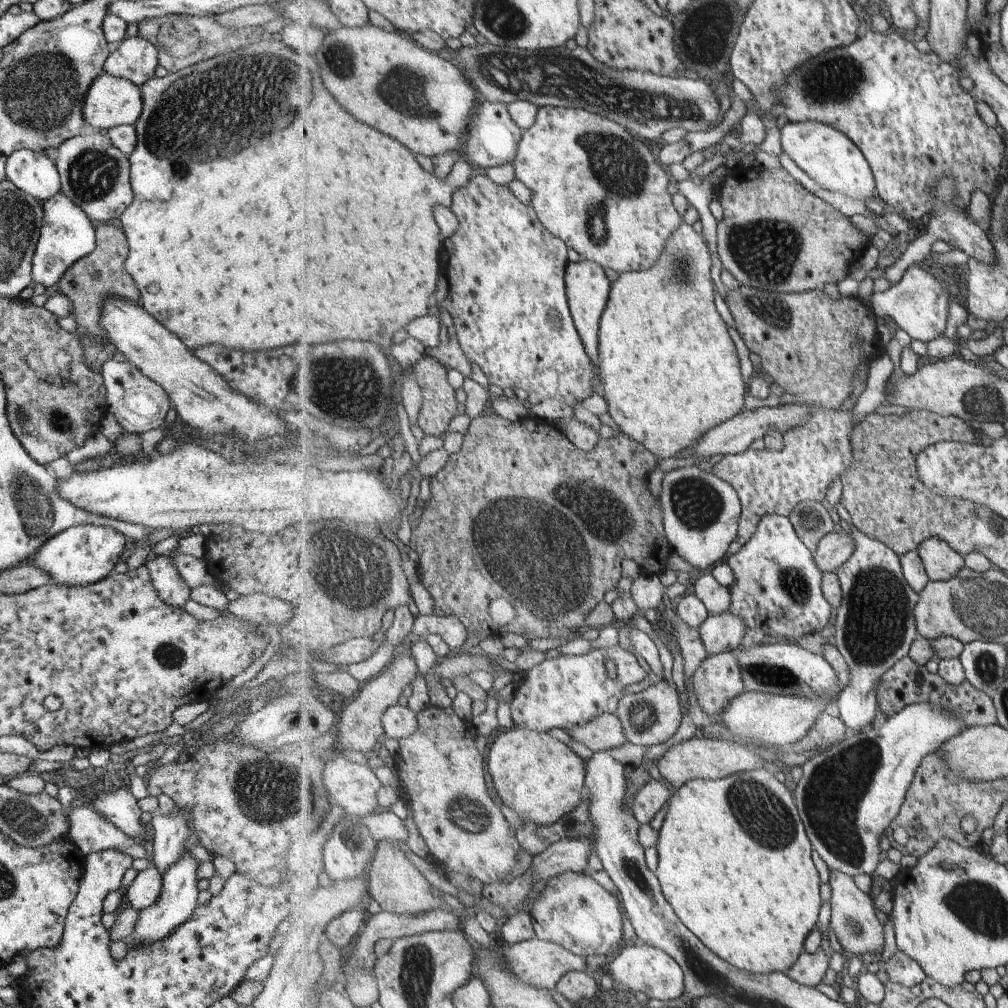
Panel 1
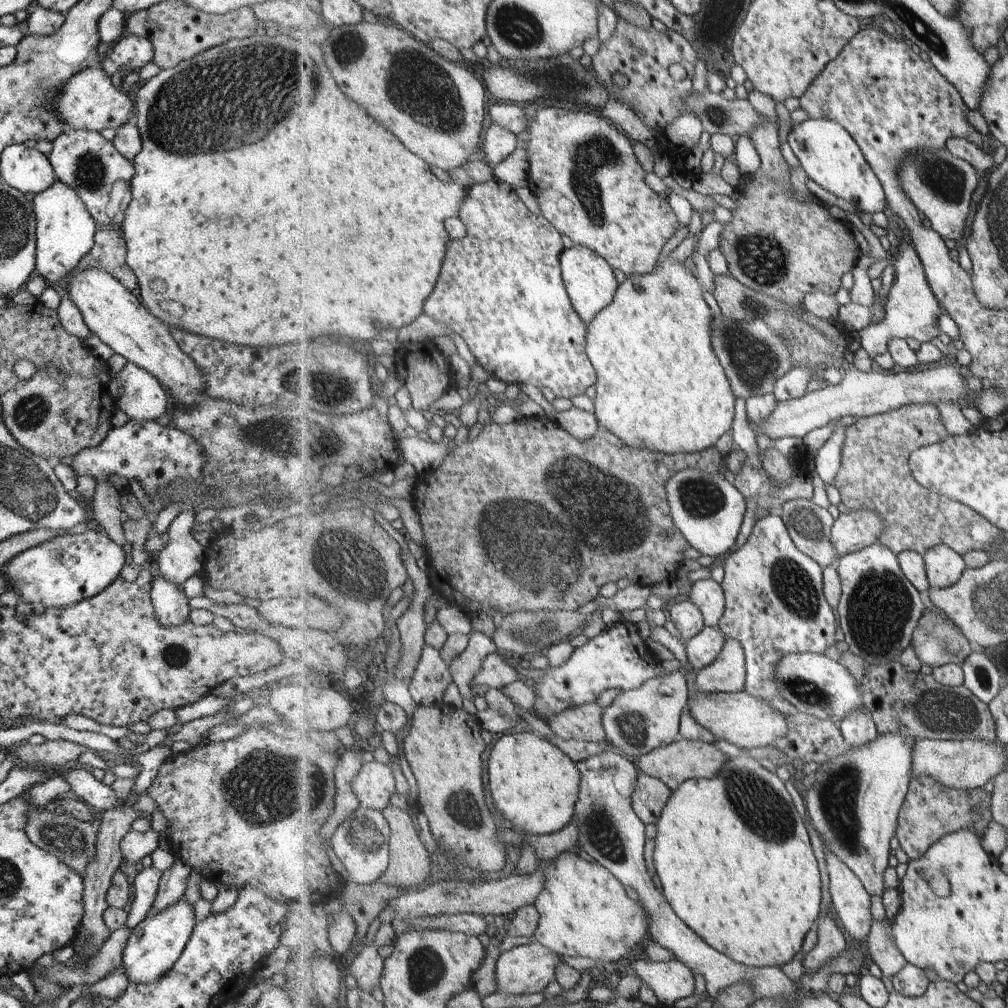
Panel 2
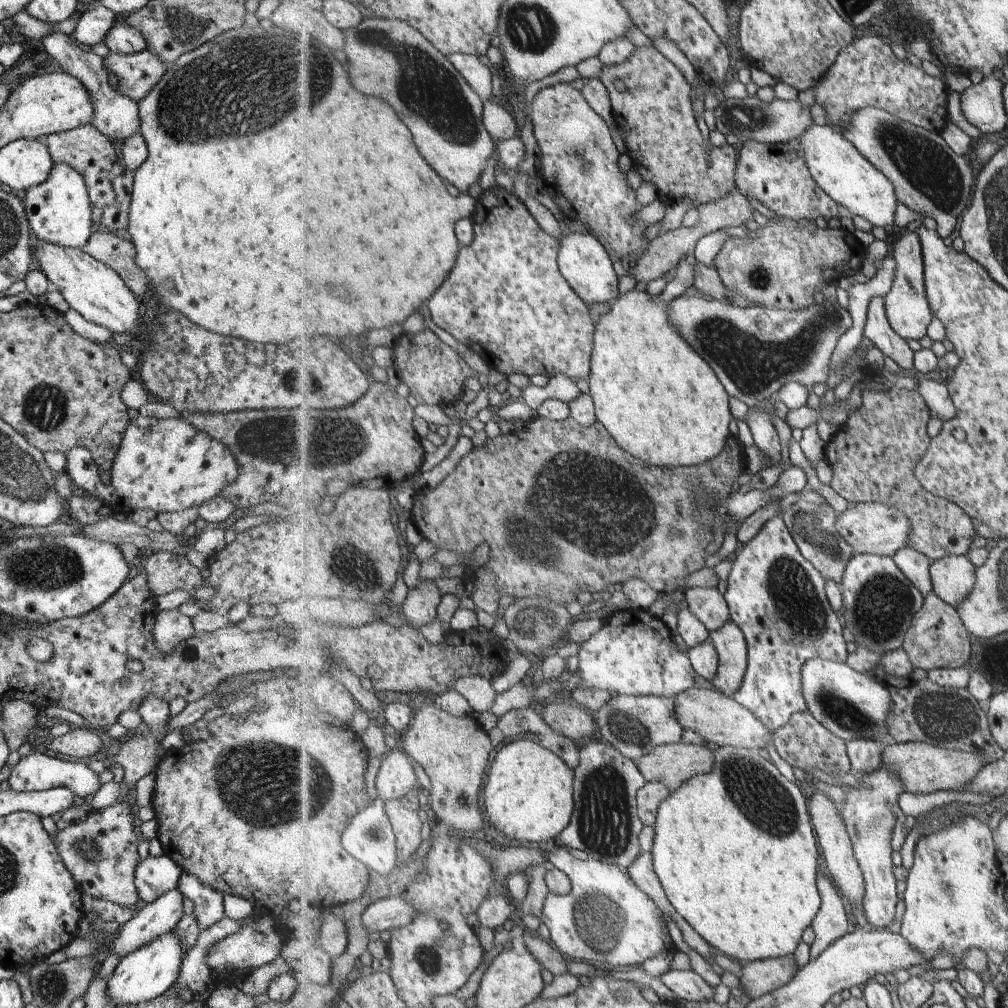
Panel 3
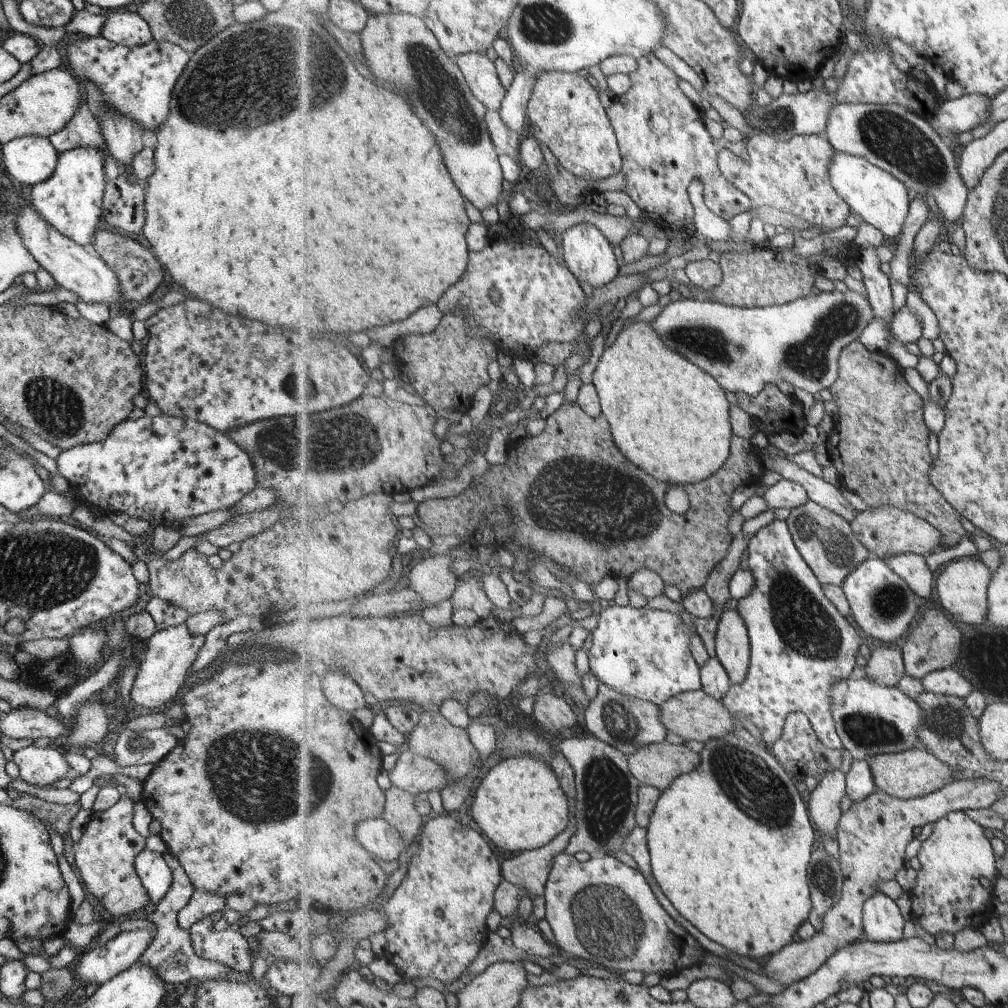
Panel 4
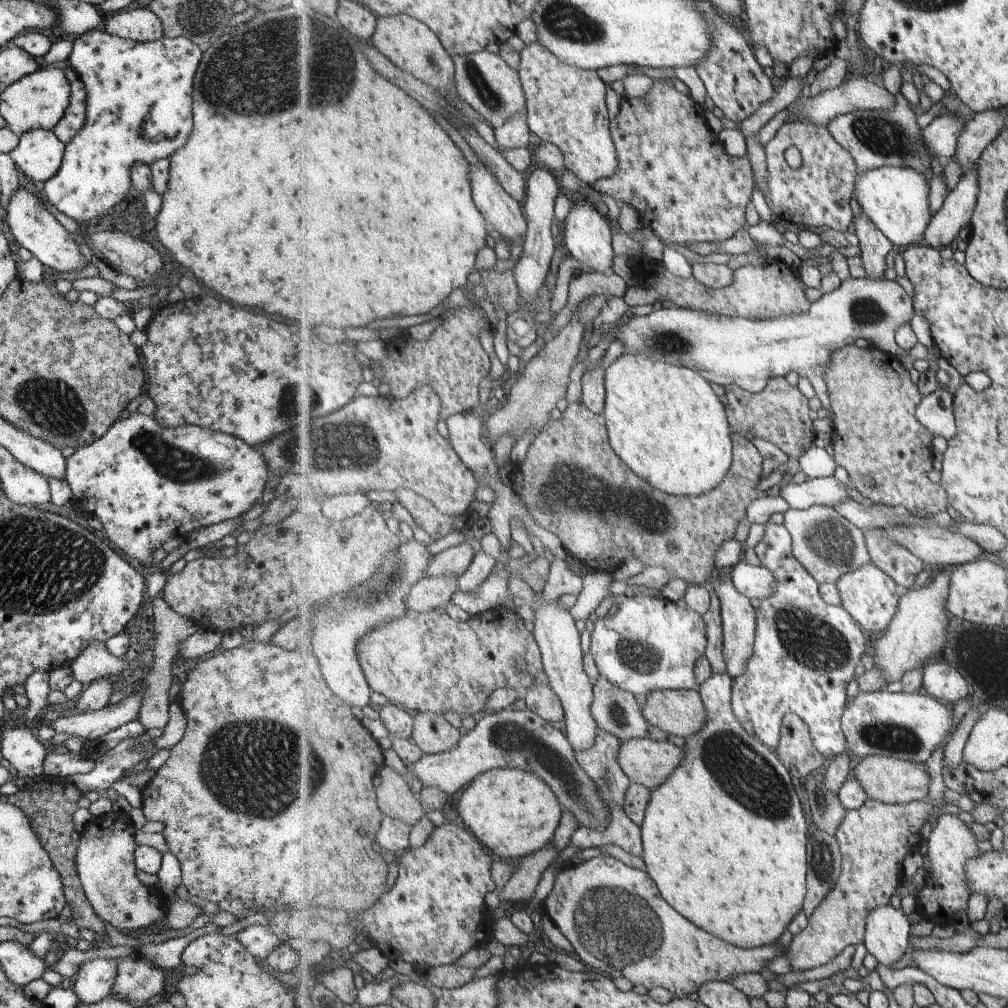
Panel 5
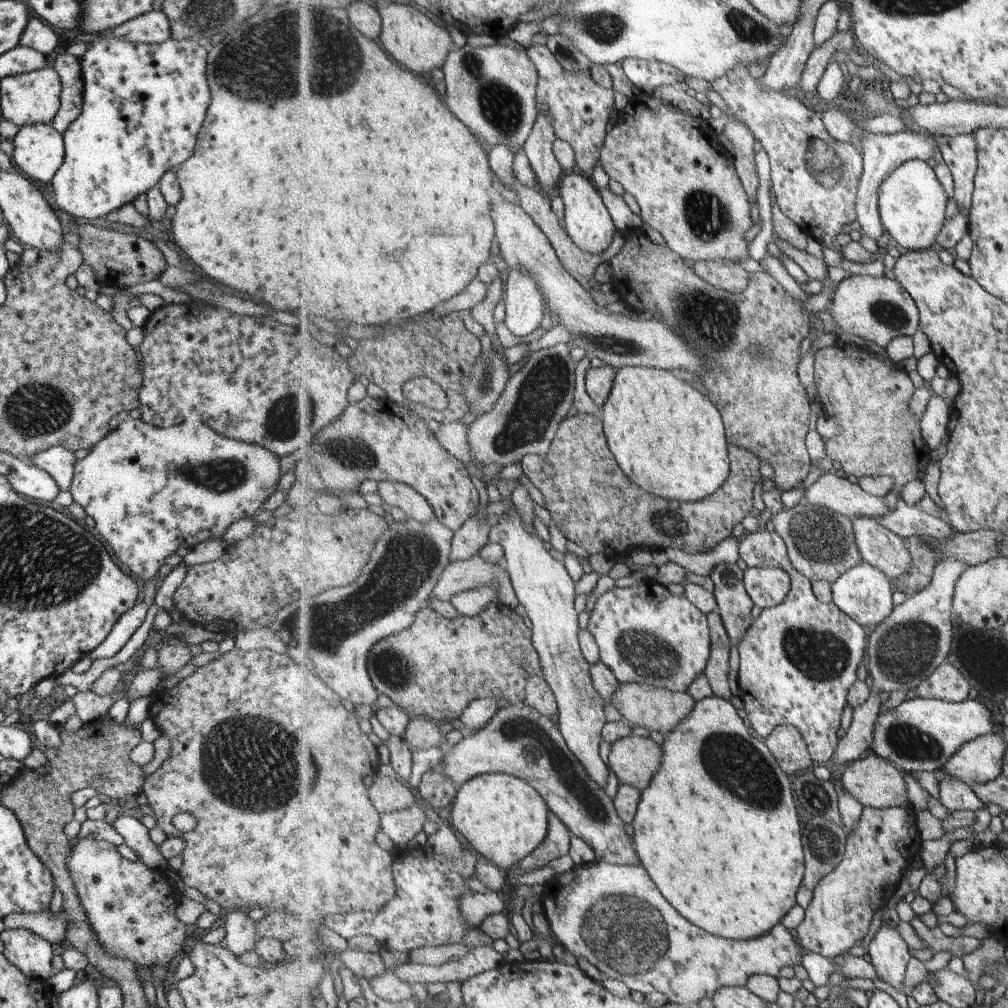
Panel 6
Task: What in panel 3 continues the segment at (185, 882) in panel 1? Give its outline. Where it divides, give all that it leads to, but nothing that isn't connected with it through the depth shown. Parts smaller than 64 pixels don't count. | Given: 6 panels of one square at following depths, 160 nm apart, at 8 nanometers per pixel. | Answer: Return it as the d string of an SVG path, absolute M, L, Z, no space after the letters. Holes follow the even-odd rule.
M163 932L149 944L145 942L141 948L127 952L107 977L107 988L105 988L107 998L114 1006L117 1004L139 1006L163 994L179 978L179 969L184 958L181 946L183 946L181 938L175 932Z

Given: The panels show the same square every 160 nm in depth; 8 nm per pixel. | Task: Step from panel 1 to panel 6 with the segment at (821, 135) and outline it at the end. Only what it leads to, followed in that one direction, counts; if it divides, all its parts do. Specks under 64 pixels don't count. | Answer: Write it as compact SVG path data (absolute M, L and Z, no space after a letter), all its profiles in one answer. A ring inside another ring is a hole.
M911 159L903 163L882 182L879 189L880 215L887 237L909 250L937 247L938 236L946 224L945 212L949 198L932 162Z

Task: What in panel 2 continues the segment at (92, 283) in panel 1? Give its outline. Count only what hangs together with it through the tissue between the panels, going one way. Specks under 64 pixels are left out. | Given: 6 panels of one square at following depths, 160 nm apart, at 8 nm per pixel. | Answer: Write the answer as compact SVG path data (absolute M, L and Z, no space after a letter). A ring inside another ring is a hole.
M102 228L95 231L91 250L86 252L75 266L75 270L100 268L118 280L128 291L137 288L137 279L124 261L126 244L115 230Z

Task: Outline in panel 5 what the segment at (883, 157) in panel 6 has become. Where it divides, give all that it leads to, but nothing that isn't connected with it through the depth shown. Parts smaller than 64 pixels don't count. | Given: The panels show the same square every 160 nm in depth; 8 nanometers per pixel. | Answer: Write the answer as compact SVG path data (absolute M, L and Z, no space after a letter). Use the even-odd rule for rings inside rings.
M954 117L935 118L922 130L922 138L929 152L942 161L953 159L960 132L965 124L967 123ZM862 207L861 213L854 216L854 232L859 238L860 257L867 276L872 279L884 279L887 270L885 258L895 245Z

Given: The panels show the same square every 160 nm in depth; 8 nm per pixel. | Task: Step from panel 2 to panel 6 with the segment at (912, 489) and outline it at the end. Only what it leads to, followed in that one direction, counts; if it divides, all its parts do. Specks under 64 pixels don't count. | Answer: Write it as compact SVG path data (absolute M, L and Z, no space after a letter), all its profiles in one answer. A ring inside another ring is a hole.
M836 343L832 347L823 347L818 350L816 354L816 364L814 366L816 370L816 373L814 374L814 382L818 391L818 401L821 403L821 408L824 410L825 416L832 418L833 422L842 428L842 431L838 435L826 441L828 456L831 459L837 460L842 467L842 470L850 478L853 477L856 480L869 475L891 475L896 478L895 488L901 488L903 484L907 484L907 481L912 479L923 480L925 470L927 470L927 466L929 466L929 463L931 462L931 450L933 449L928 445L928 442L922 435L922 426L920 424L921 419L916 417L910 410L910 402L913 400L917 390L915 386L913 386L913 380L909 378L907 371L903 369L901 370L901 368L897 368L897 366L893 366L893 361L891 361L891 364L892 365L889 366L889 364L881 362L881 360L879 360L874 353L868 351L867 348Z

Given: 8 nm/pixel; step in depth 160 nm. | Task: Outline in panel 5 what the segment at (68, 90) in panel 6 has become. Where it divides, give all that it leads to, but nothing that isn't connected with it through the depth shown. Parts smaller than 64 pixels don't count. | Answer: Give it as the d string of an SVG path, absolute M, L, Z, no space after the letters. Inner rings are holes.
M65 66L63 74L70 84L70 95L63 116L60 116L52 131L57 140L65 144L83 126L86 94L82 82L72 68Z

